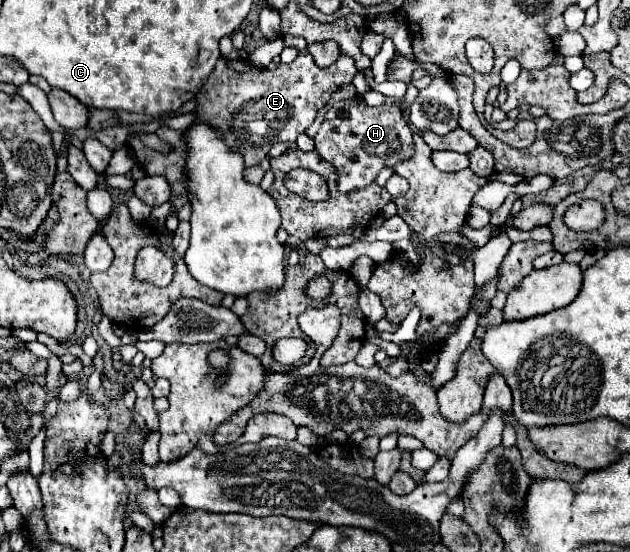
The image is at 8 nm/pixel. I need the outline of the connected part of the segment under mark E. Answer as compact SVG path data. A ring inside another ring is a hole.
M306 49L298 53L292 63L280 63L274 71L256 67L244 59L220 57L206 85L194 97L198 101L194 123L212 123L220 129L230 151L242 153L246 167L260 165L260 161L268 157L272 145L280 141L294 143L296 137L312 125L316 113L328 103L330 95L342 83L352 83L356 71L350 55L340 55L332 67L320 69Z

